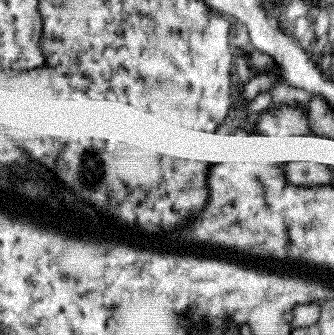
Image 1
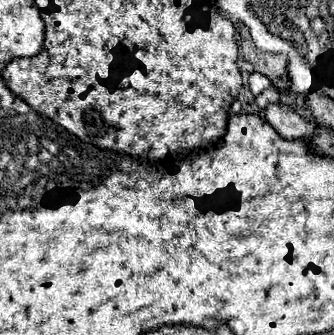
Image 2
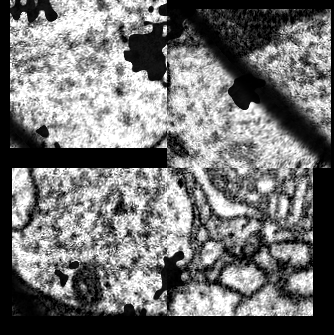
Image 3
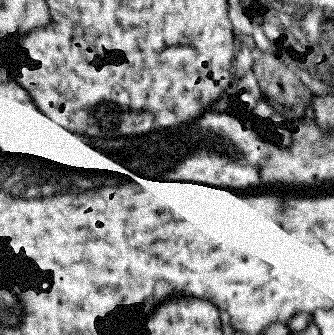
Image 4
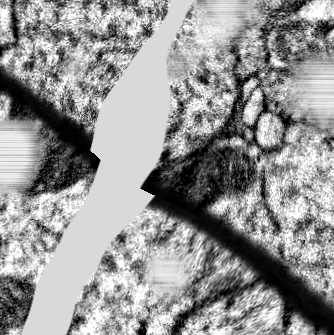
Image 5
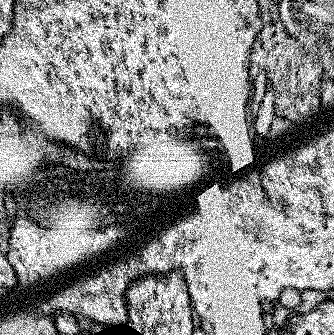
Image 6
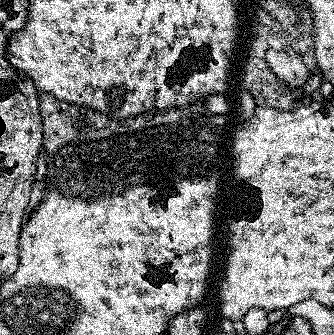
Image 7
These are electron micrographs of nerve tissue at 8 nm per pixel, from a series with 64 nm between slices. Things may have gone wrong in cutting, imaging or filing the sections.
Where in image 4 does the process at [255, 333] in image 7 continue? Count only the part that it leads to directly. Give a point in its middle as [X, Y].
[277, 332]

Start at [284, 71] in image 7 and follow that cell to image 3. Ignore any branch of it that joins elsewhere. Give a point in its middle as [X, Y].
[292, 254]

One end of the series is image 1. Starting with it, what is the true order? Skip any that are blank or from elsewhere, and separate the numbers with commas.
1, 2, 3, 4, 5, 6, 7

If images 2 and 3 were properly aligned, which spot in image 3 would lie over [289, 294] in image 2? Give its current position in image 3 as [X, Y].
[105, 118]

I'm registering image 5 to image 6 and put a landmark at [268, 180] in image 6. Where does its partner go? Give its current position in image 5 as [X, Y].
[282, 244]

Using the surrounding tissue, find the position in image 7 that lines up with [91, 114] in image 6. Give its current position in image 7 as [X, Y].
[112, 88]

